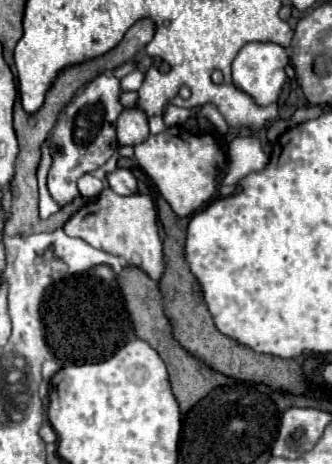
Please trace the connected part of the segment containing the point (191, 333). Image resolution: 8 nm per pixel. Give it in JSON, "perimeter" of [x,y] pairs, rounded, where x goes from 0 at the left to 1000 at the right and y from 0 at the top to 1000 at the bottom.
{"perimeter":[[[476,425],[470,429],[476,442],[476,472],[494,489],[494,563],[500,563],[500,584],[494,597],[482,606],[482,631],[500,644],[494,649],[494,670],[500,683],[512,688],[518,705],[524,705],[524,726],[530,735],[584,769],[608,774],[627,791],[687,808],[687,813],[711,813],[729,821],[771,821],[771,825],[795,825],[831,843],[855,843],[855,847],[922,847],[922,821],[916,821],[916,804],[898,787],[898,795],[886,800],[886,778],[880,774],[849,774],[849,769],[825,769],[825,765],[789,765],[771,761],[735,744],[723,744],[717,735],[669,722],[645,692],[639,679],[608,644],[608,619],[596,610],[596,601],[584,597],[584,588],[572,584],[566,567],[560,567],[560,550],[554,550],[554,524],[560,524],[560,489],[566,489],[566,472],[536,468],[512,442]]]}

